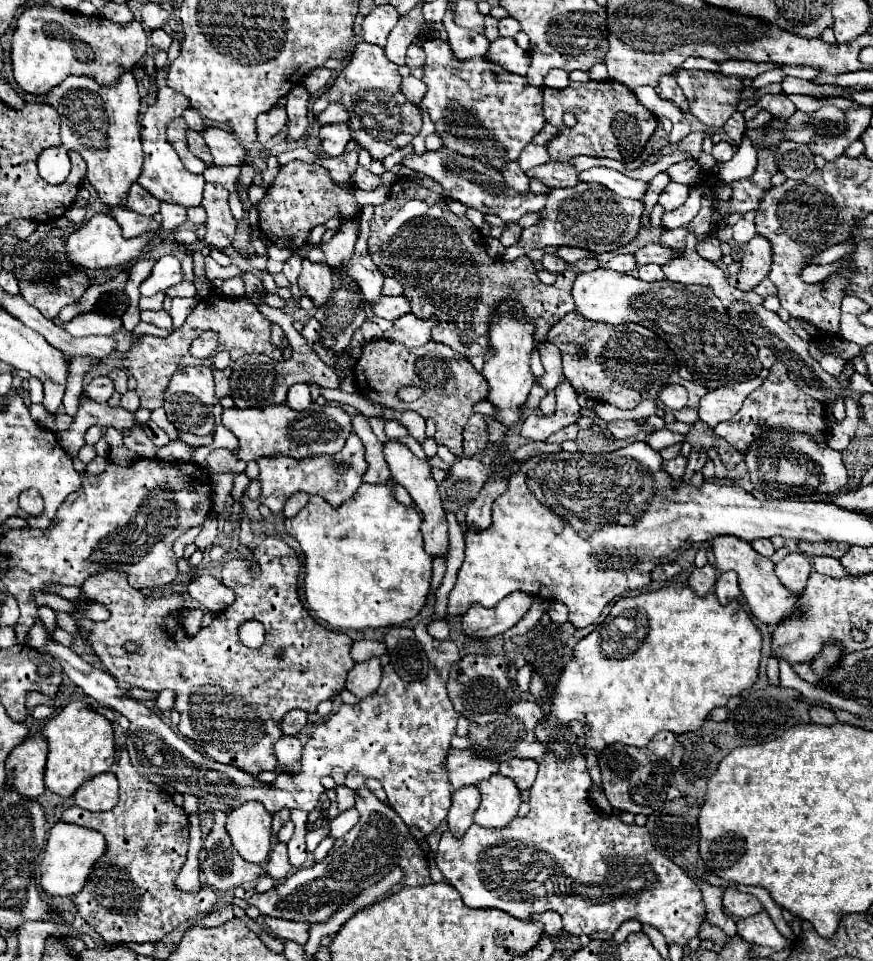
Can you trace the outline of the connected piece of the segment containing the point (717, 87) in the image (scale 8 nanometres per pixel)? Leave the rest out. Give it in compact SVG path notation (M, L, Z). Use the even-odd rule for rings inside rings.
M681 71L677 75L677 83L689 101L689 111L701 123L713 129L721 129L723 123L737 111L737 103L741 101L739 95L743 89L743 81L739 77L725 77L725 75L707 73L707 71Z

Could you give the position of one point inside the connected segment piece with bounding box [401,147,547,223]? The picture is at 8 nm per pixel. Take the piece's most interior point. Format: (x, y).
(463, 179)

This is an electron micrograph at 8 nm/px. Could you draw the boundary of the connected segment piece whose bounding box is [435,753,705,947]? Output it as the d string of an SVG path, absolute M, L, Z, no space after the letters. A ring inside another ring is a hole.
M551 753L545 755L545 759L539 763L539 773L537 773L537 779L531 787L531 799L529 799L529 805L531 805L531 811L527 813L527 817L515 817L511 823L507 823L503 829L485 829L485 827L479 827L479 825L471 825L465 833L465 837L461 839L455 839L449 831L443 833L441 841L439 841L439 853L435 857L437 861L437 867L441 869L441 873L445 875L447 883L453 885L463 903L467 903L469 907L475 907L475 909L501 909L517 919L529 919L531 915L535 913L543 913L543 911L555 911L561 915L563 919L563 929L569 933L569 935L591 935L593 931L609 931L613 933L623 921L627 919L635 919L639 923L647 923L647 925L653 925L655 929L659 929L659 933L667 939L667 943L677 943L677 945L687 945L687 941L691 937L697 935L701 923L705 921L705 903L703 903L703 895L701 895L701 889L697 887L697 883L681 869L677 867L671 859L663 857L653 845L651 845L651 837L649 837L649 831L645 827L639 827L639 825L627 825L623 823L619 817L615 815L601 815L591 803L589 803L589 797L587 797L587 789L591 785L591 777L589 777L589 771L587 771L587 765L585 765L585 759L581 757L581 753L577 753L575 757L567 757L565 761L557 761Z

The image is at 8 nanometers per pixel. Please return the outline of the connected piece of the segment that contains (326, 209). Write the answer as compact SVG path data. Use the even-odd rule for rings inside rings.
M291 161L281 167L275 183L267 189L265 197L257 203L259 207L259 229L267 239L279 247L299 249L307 243L309 231L315 225L323 225L327 219L355 219L359 205L353 199L353 185L339 185L331 181L329 171L319 165L307 165Z

